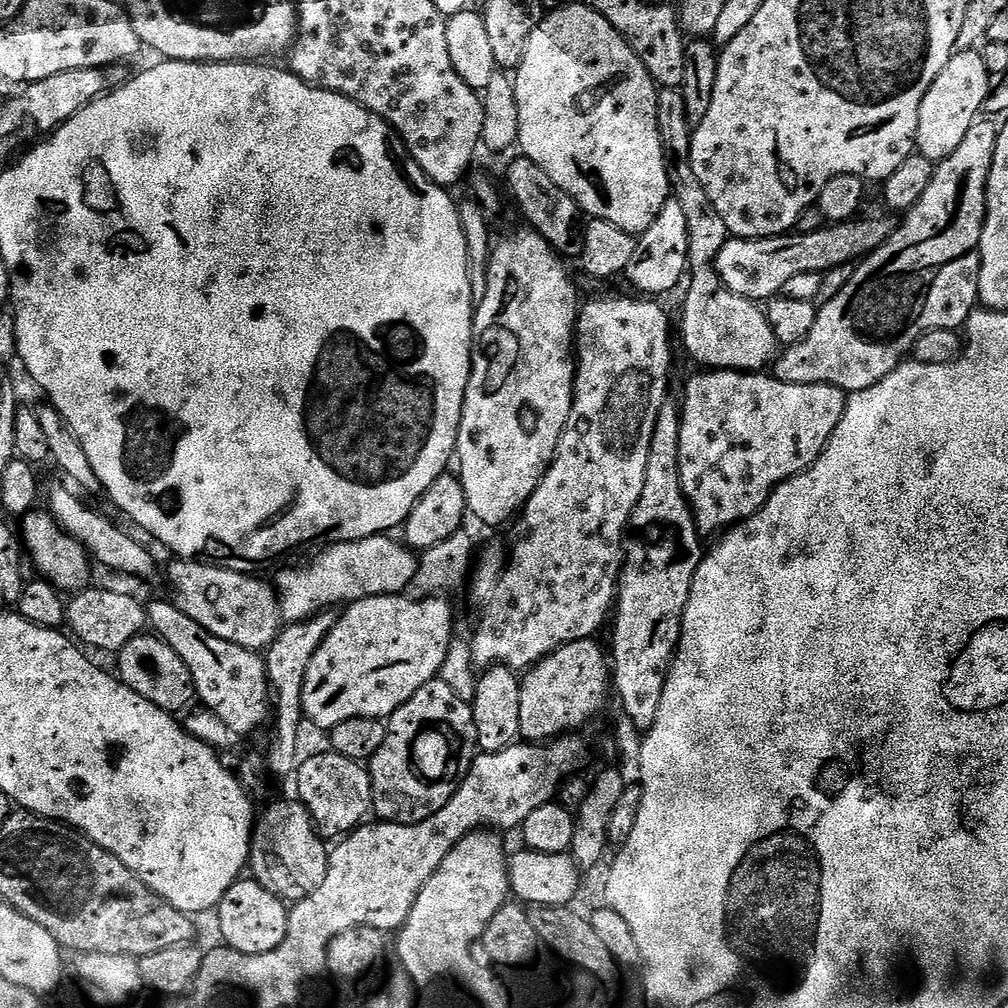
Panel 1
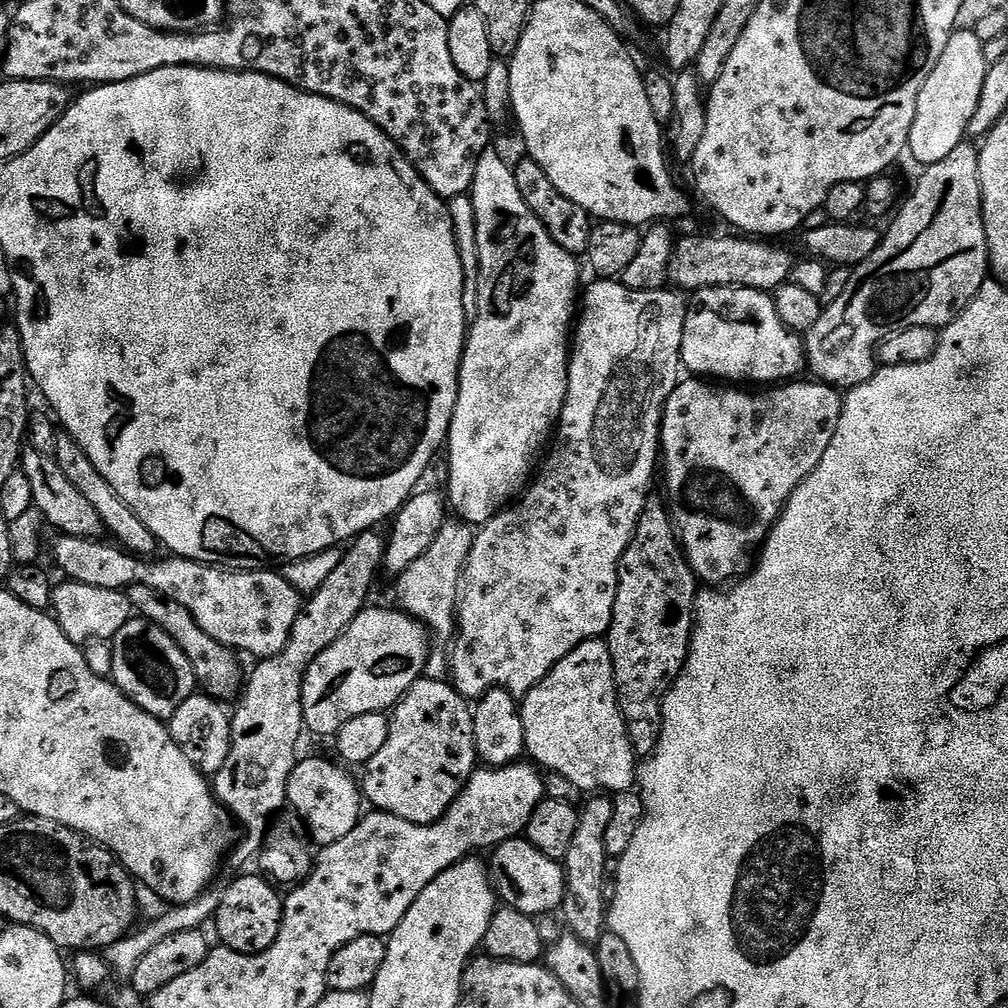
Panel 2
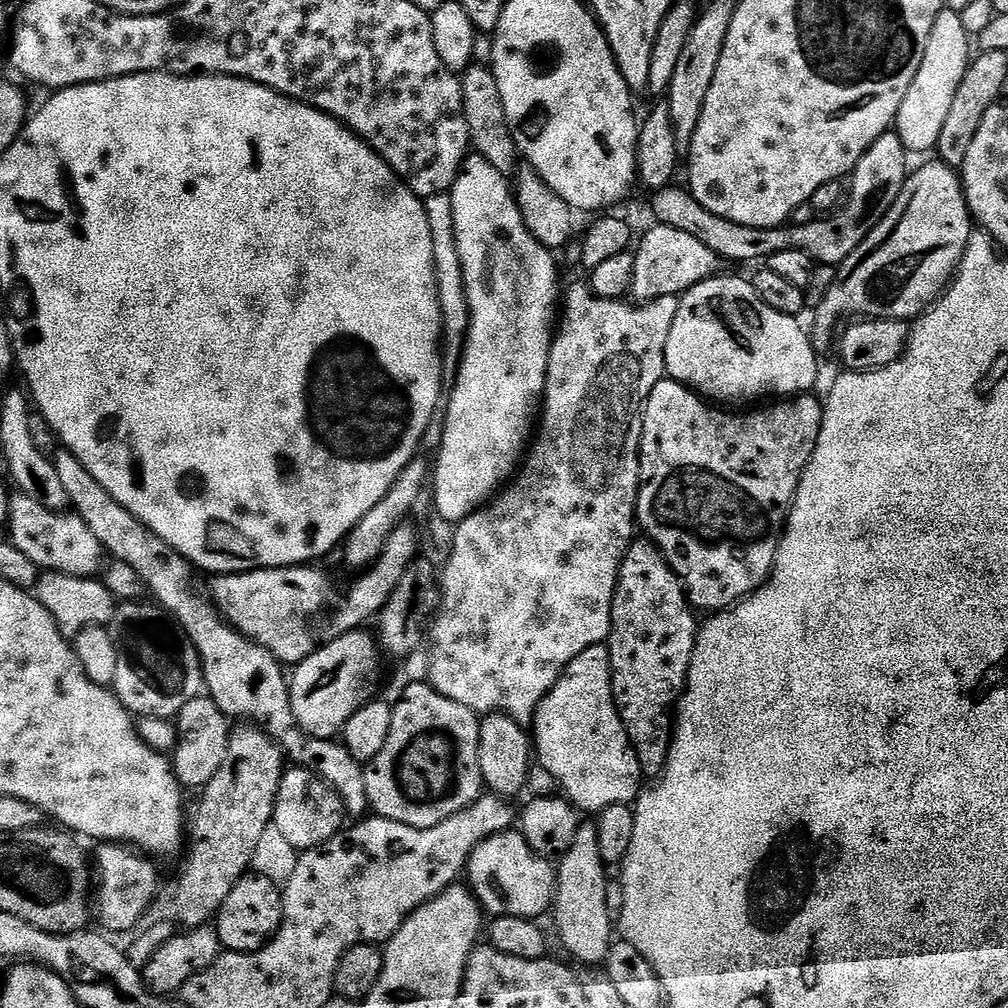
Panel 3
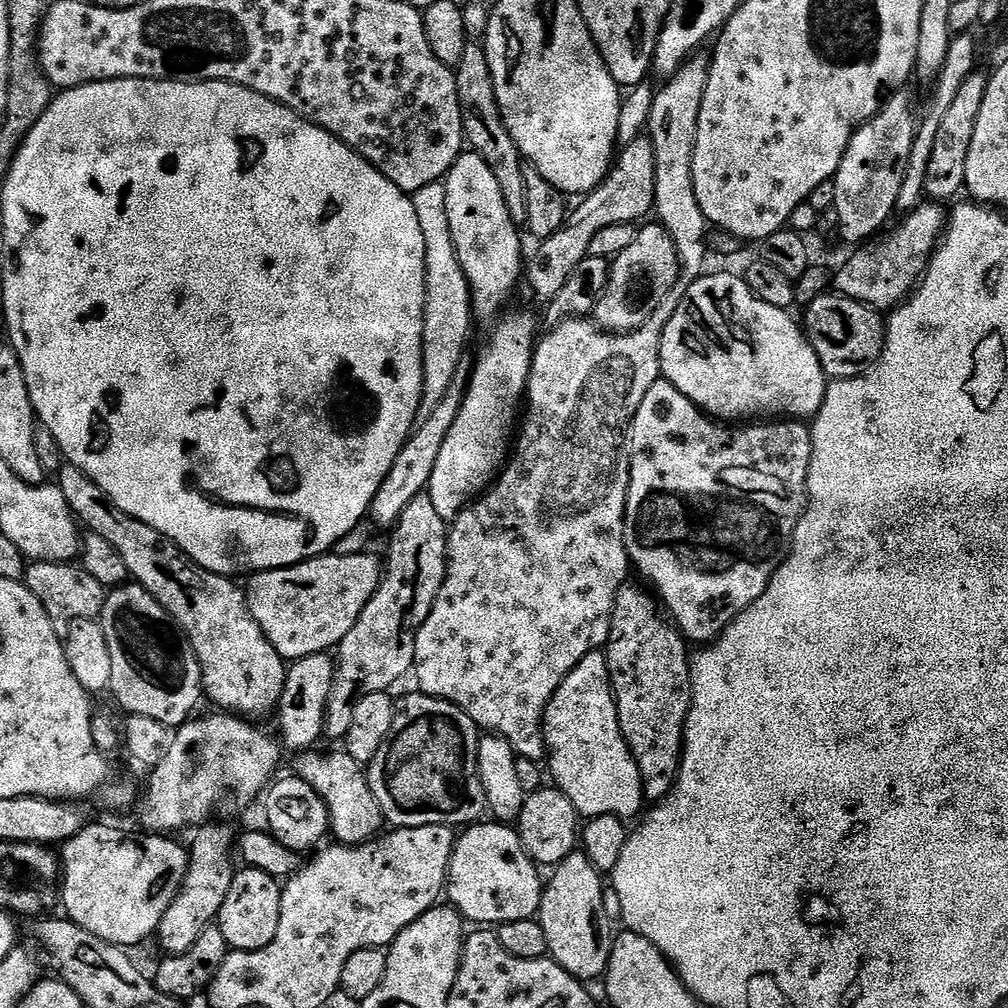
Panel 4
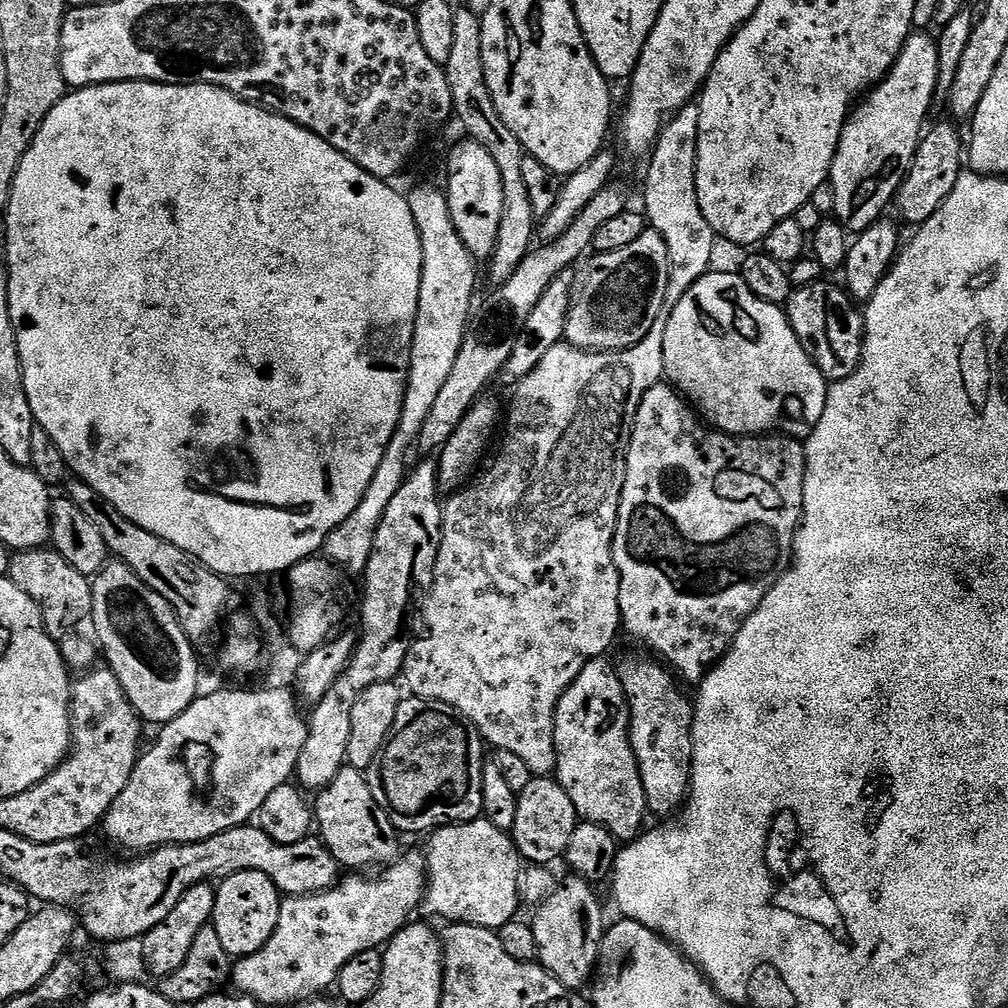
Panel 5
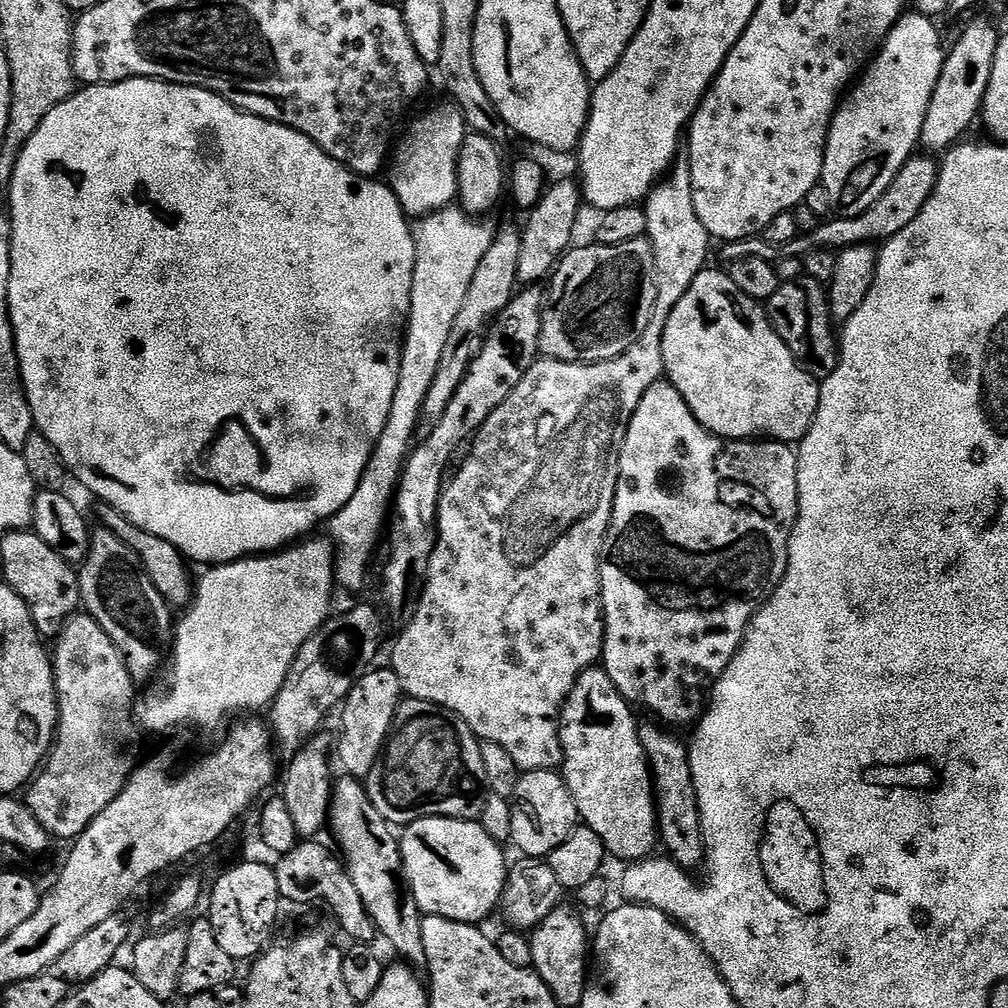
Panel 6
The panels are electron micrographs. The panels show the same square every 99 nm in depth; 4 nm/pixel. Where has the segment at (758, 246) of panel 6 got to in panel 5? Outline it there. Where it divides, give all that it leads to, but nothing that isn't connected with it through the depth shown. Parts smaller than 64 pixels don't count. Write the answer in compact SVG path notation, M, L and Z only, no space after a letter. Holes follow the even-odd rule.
M936 124L928 131L925 131L920 138L920 145L916 147L916 156L912 160L912 165L908 167L908 174L900 183L900 191L894 197L894 208L900 211L899 219L905 224L911 226L919 226L925 224L926 221L936 213L942 206L942 202L946 202L946 198L950 198L950 194L954 190L954 186L958 182L962 169L966 164L966 144L962 139L960 141L960 132L952 124Z

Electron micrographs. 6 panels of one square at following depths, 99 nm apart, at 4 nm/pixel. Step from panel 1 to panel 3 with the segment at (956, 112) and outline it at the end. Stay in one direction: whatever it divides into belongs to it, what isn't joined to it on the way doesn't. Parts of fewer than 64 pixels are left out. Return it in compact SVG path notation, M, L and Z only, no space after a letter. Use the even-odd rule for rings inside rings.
M949 6L938 14L934 30L930 34L930 42L926 46L926 58L922 58L922 66L918 66L918 74L894 125L895 135L900 137L905 149L912 154L928 152L931 148L933 151L939 145L946 118L950 118L956 95L967 78L968 69L974 59L973 41L963 25L961 13L954 8Z

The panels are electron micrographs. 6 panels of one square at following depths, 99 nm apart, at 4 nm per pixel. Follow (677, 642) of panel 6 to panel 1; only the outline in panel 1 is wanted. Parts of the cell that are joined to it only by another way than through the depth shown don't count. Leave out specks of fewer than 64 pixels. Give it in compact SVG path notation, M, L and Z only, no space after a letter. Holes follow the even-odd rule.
M700 370L688 380L680 410L680 481L701 533L745 523L768 501L777 484L805 472L830 442L844 413L846 394L833 384L791 384L752 370Z

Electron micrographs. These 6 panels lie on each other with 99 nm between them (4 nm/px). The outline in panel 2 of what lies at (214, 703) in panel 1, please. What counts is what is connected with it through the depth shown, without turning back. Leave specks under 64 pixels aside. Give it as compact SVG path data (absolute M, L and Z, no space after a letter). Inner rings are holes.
M141 584L127 589L127 594L133 609L143 619L162 626L162 630L166 630L166 634L170 634L170 638L174 638L174 642L178 642L178 646L182 646L186 658L190 658L190 666L196 675L196 683L205 693L221 702L228 702L232 695L233 699L241 691L242 672L240 676L240 664L236 661L237 653L231 648L214 642L214 638L210 638L210 634L206 634L196 625L190 610L186 610L186 606L178 606L178 602L158 594L158 590L150 590L150 586Z

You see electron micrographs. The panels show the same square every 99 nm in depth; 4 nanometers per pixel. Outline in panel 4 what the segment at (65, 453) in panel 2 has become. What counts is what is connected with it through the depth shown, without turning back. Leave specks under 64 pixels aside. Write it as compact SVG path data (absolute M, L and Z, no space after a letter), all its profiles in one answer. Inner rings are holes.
M65 463L58 473L58 486L62 490L62 498L70 506L70 510L76 515L77 521L88 532L98 534L98 538L106 538L110 546L126 562L126 570L129 577L135 583L141 584L148 593L156 599L160 605L178 622L178 626L184 631L184 637L190 642L194 654L200 663L200 683L205 697L208 696L217 704L217 709L228 714L235 714L241 718L253 718L252 716L268 716L277 711L280 699L284 693L284 678L286 675L286 662L270 646L266 634L254 622L254 618L248 609L248 598L243 587L240 588L235 579L227 576L219 576L194 562L181 550L173 540L166 539L158 530L146 526L146 522L138 522L130 514L118 510L114 502L90 479L78 466ZM305 750L295 757L294 775L306 782L306 786L314 786L322 802L326 802L331 835L336 835L335 839L341 844L364 844L376 839L386 821L384 811L378 806L378 798L374 798L374 790L370 790L365 765L354 762L354 758L343 750L332 752L329 756L316 751L320 750Z

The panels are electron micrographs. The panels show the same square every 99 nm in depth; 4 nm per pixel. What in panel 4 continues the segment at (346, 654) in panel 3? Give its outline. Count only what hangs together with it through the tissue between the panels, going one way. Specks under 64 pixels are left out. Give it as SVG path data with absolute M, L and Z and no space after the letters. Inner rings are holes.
M331 655L311 656L295 661L287 669L284 678L284 693L280 699L278 717L280 732L284 735L284 744L299 754L311 749L324 736L325 706L330 698L332 683L336 677L336 666Z

